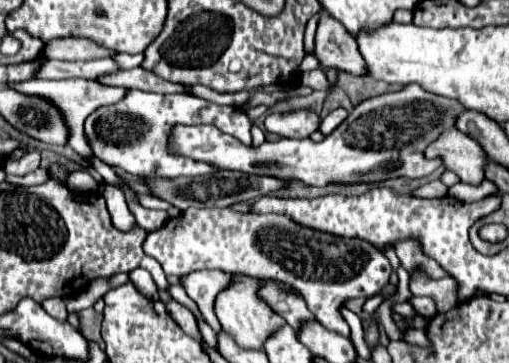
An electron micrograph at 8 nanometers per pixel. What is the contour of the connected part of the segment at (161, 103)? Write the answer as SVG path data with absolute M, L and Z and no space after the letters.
M128 90L124 100L116 102L112 106L102 106L96 112L92 112L86 118L84 132L86 132L86 138L88 138L96 158L100 158L102 162L106 162L110 166L120 166L128 174L134 174L134 176L178 178L178 176L202 176L202 174L214 172L216 168L212 168L208 164L194 162L190 158L180 158L180 156L174 156L166 150L166 138L168 138L174 124L212 124L218 130L238 138L240 142L244 142L247 146L252 145L251 130L253 123L250 122L246 111L238 108L238 106L218 106L218 104L212 104L204 98L194 96L194 94L186 94L186 92L184 94L150 94L150 92L140 92L140 90Z

